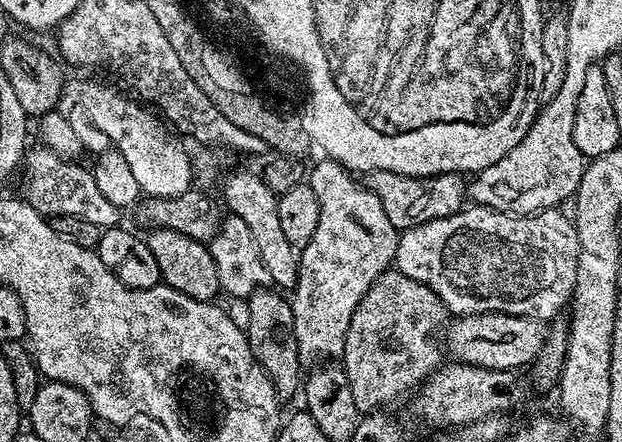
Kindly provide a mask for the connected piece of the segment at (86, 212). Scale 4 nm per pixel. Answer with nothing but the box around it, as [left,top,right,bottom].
[23,146,121,229]

